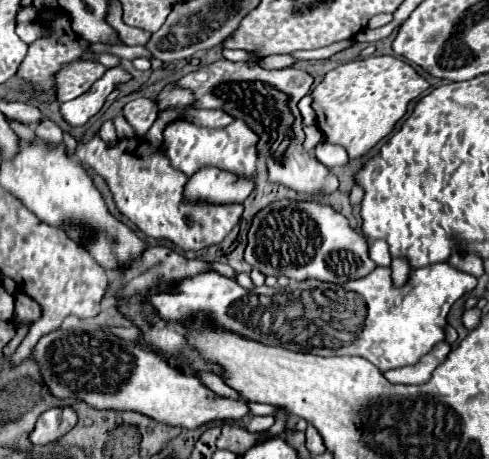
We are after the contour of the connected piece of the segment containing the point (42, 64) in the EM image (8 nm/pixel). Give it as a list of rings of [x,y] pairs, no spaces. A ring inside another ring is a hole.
[[[60,16],[60,18],[52,20],[52,22],[50,22],[50,28],[52,28],[52,36],[46,38],[44,42],[40,42],[40,40],[32,42],[30,48],[28,48],[28,54],[26,54],[26,58],[24,58],[24,62],[20,64],[20,70],[18,70],[18,76],[36,82],[36,88],[42,92],[42,100],[46,100],[46,102],[52,102],[52,100],[56,98],[54,72],[60,70],[60,66],[62,66],[64,62],[80,60],[80,56],[83,61],[98,60],[97,54],[89,51],[86,52],[86,42],[80,40],[80,38],[76,38],[76,34],[74,34],[72,28],[70,28],[70,20],[68,20],[66,16]]]

